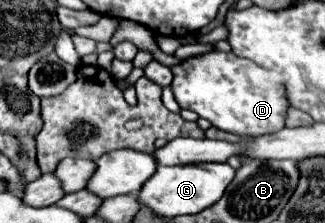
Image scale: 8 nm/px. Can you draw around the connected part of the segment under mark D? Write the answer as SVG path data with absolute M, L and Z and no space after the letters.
M207 52L199 56L185 58L181 64L171 66L173 72L173 96L181 108L197 112L201 118L209 120L215 128L237 134L237 136L263 136L273 134L285 126L285 116L289 110L289 100L285 96L283 78L277 72L265 70L247 58L239 58L233 52Z

